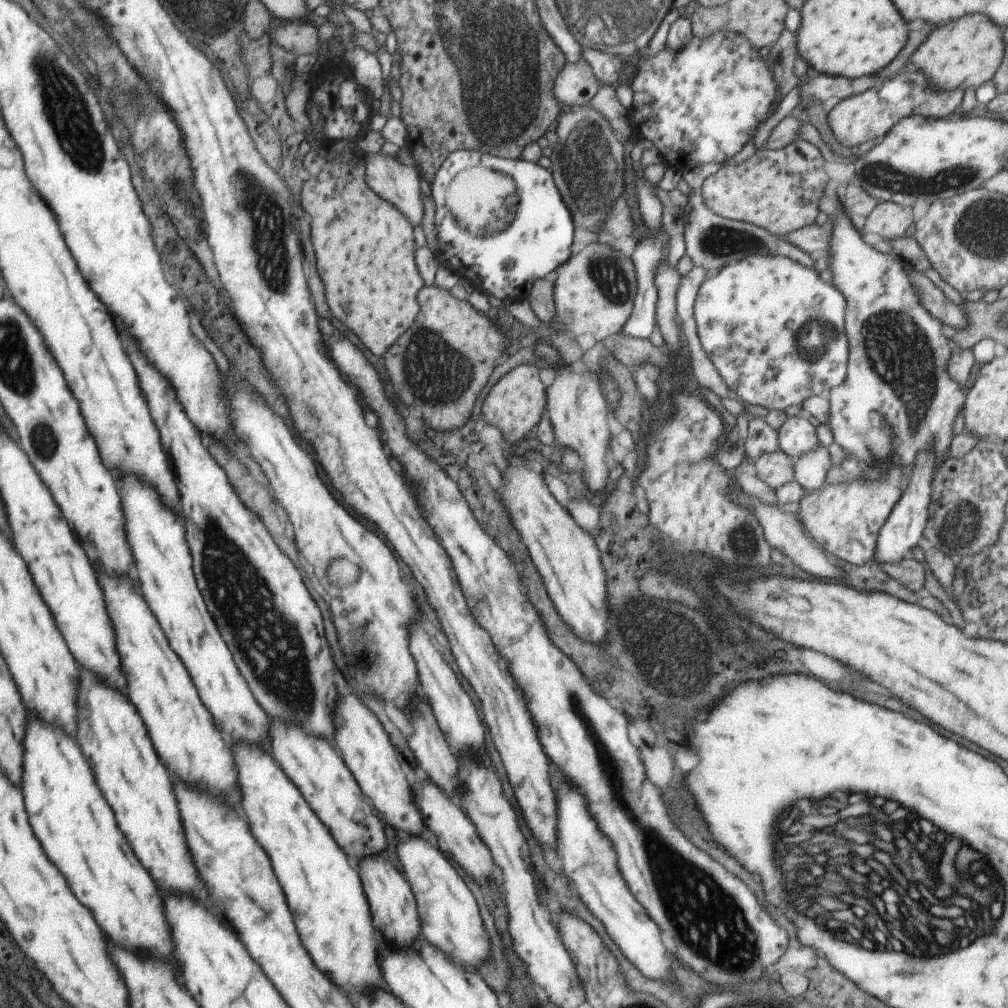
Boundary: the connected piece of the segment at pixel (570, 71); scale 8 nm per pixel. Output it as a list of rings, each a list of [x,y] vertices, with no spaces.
[[[585,59],[568,62],[556,77],[556,98],[564,102],[564,106],[584,106],[592,100],[600,86],[600,80]]]

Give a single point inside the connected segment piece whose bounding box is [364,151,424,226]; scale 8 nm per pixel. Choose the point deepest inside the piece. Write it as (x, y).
(393, 181)

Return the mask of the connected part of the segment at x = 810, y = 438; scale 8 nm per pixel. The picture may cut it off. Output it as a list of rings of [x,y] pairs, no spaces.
[[[805,413],[787,416],[778,431],[779,448],[794,459],[816,448],[818,425]]]

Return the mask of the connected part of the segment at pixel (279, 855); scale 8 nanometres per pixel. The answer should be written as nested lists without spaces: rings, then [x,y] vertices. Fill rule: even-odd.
[[[236,742],[236,762],[240,766],[240,784],[242,784],[242,804],[246,808],[248,818],[252,818],[252,828],[256,830],[256,838],[260,844],[272,854],[272,862],[276,872],[280,874],[282,886],[292,902],[292,910],[296,910],[296,918],[300,918],[300,934],[310,954],[316,958],[316,964],[332,974],[332,978],[348,988],[352,994],[362,992],[368,986],[376,986],[382,982],[378,968],[378,946],[384,942],[380,930],[372,926],[372,914],[368,900],[364,896],[360,884],[360,872],[352,866],[348,852],[338,844],[332,830],[324,824],[318,812],[312,808],[304,792],[296,786],[296,782],[284,772],[278,760],[260,744]]]

